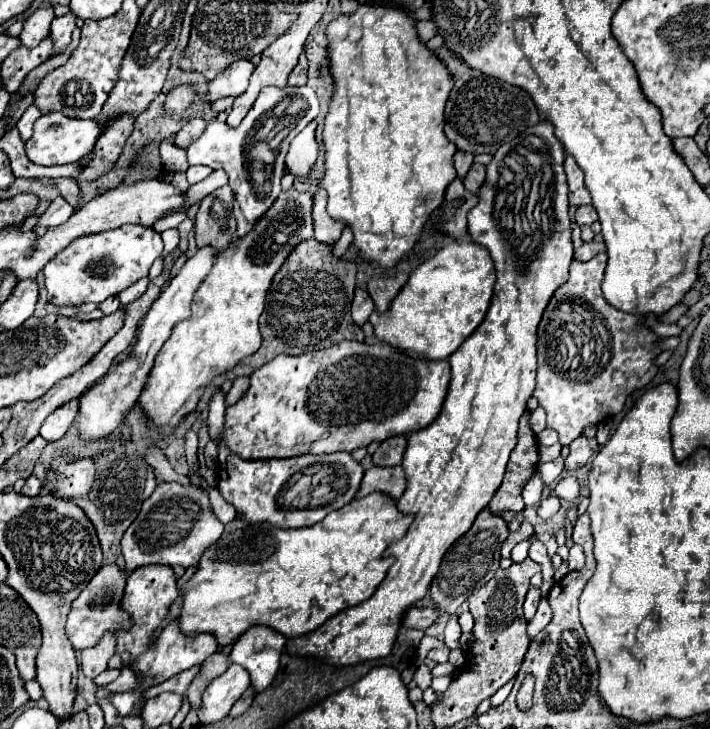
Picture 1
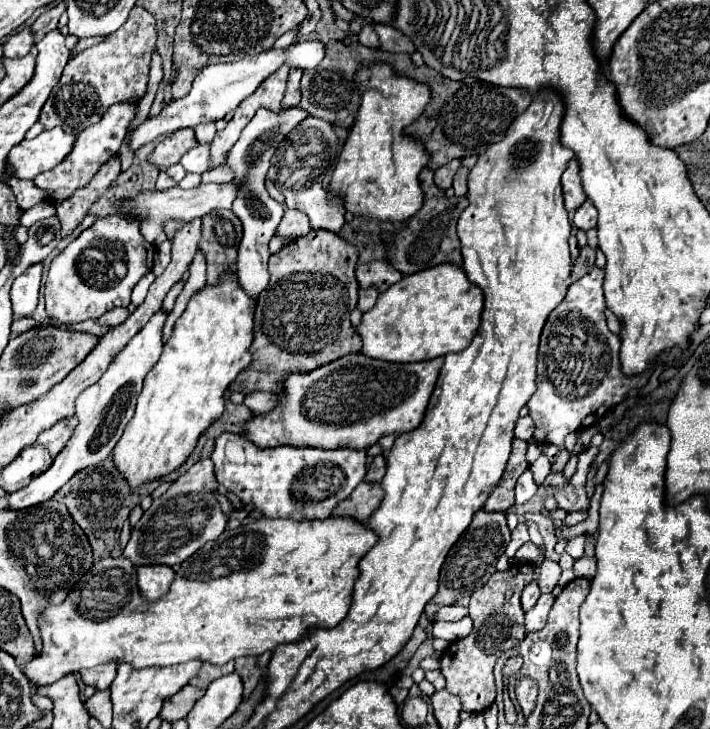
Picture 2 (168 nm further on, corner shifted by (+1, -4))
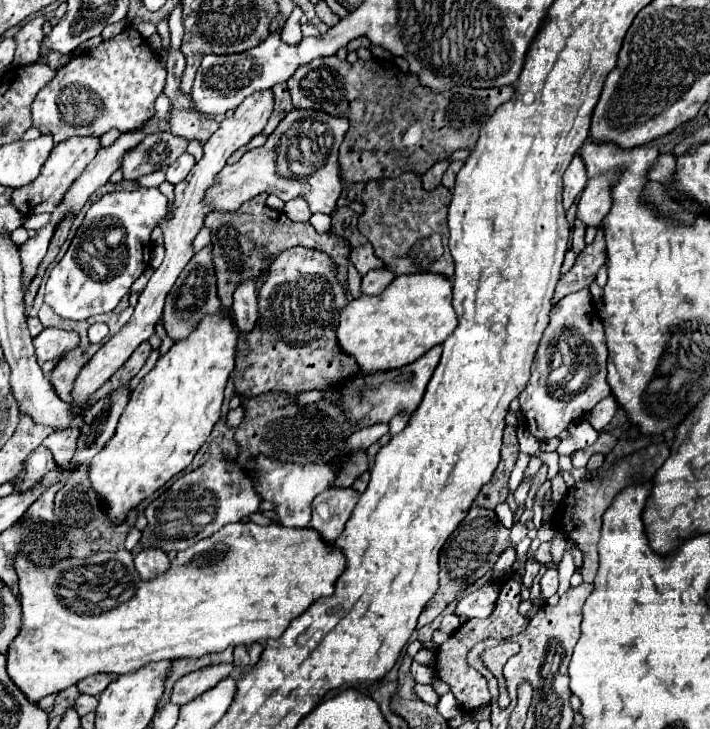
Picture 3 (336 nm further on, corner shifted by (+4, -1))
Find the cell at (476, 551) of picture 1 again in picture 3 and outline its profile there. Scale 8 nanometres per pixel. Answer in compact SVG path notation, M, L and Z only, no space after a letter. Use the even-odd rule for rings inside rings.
M472 504L472 508L468 510L466 518L462 520L462 524L450 534L450 538L446 540L442 552L440 552L440 588L438 592L430 598L430 602L426 604L426 608L422 610L420 618L418 618L418 628L422 628L424 624L430 624L438 614L442 614L442 610L454 602L470 584L474 584L476 580L480 580L482 576L490 574L492 566L496 564L498 556L510 548L510 530L504 528L494 510L488 508L480 508L476 504Z

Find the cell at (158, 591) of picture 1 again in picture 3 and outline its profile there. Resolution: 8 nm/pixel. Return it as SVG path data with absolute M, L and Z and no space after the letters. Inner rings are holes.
M142 548L134 558L136 570L144 580L150 580L154 576L160 576L160 572L166 572L170 566L170 560L164 550L160 548Z

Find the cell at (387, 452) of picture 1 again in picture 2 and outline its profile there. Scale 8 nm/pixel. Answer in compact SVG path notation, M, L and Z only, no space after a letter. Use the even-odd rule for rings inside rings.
M377 455L365 475L367 481L381 481L385 475L385 455Z

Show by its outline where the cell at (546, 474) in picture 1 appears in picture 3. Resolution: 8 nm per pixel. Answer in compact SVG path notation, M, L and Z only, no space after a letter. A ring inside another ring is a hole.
M580 290L560 300L550 312L550 324L540 340L532 376L524 392L518 396L520 408L526 414L526 428L538 440L556 438L574 418L586 416L610 394L606 382L606 358L604 326L594 312L590 292ZM584 352L588 352L588 356Z

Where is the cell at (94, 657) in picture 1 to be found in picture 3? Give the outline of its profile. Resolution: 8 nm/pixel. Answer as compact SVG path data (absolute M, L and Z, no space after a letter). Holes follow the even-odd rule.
M100 674L100 676L88 676L88 680L82 680L78 686L78 690L82 694L90 694L90 692L96 692L96 694L90 694L90 696L98 696L100 692L106 690L106 686L116 680L118 676L108 676L108 674Z

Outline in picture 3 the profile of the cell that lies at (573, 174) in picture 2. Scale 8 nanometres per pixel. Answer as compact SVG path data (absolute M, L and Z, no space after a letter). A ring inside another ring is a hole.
M574 156L572 164L568 166L568 170L564 172L564 208L568 210L576 196L584 190L588 178L586 178L586 166L582 162L580 156Z

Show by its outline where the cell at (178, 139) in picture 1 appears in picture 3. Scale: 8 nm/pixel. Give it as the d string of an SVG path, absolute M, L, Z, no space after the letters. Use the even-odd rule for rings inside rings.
M156 132L146 136L136 148L124 154L120 164L124 180L138 180L156 170L166 170L186 152L186 146L188 140L172 136L172 132Z

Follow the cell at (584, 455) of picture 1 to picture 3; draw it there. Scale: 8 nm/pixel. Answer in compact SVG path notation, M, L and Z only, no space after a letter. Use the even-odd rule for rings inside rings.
M556 476L556 478L552 478L552 500L554 500L556 504L560 504L560 500L564 500L566 492L568 492L568 486L564 484L562 476Z

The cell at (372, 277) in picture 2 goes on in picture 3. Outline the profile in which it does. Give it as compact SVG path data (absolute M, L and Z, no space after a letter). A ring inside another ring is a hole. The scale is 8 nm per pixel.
M362 244L362 246L356 246L352 248L352 254L350 254L350 260L354 264L354 268L360 272L360 276L368 274L370 270L376 270L376 268L382 268L384 262L380 258L376 258L374 250L372 250L372 244Z

